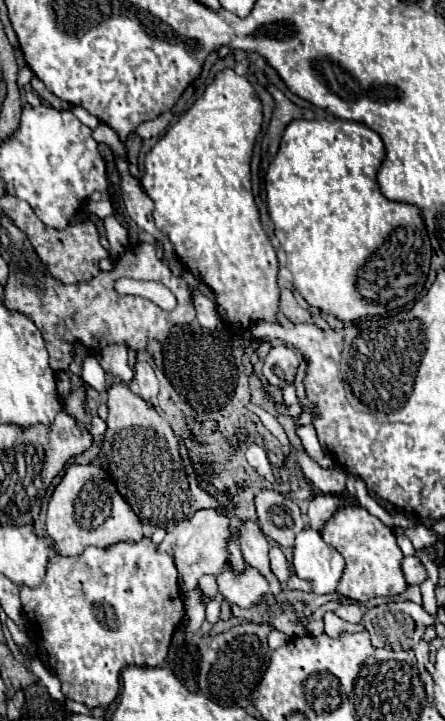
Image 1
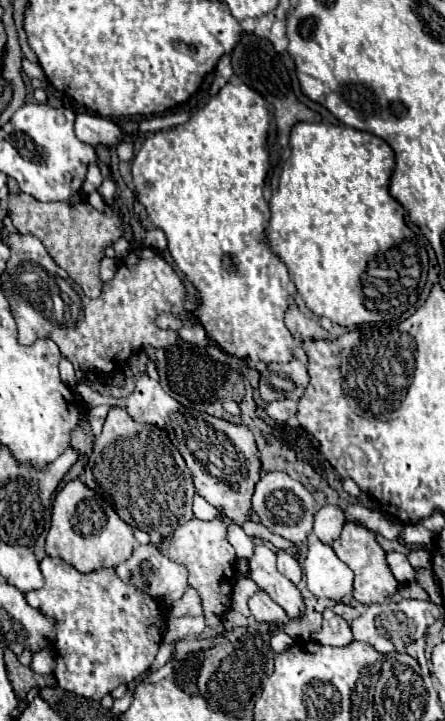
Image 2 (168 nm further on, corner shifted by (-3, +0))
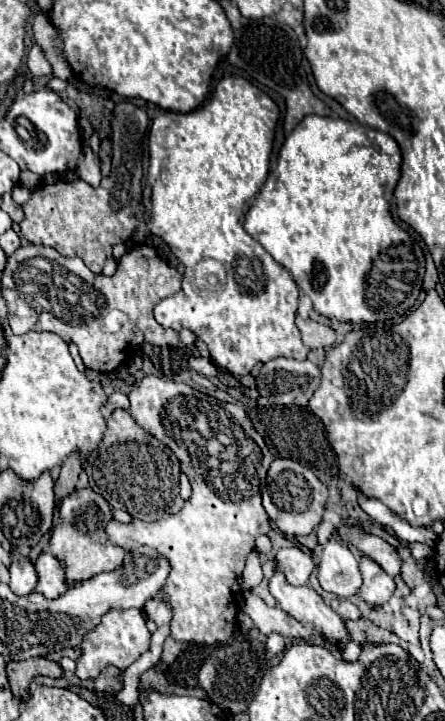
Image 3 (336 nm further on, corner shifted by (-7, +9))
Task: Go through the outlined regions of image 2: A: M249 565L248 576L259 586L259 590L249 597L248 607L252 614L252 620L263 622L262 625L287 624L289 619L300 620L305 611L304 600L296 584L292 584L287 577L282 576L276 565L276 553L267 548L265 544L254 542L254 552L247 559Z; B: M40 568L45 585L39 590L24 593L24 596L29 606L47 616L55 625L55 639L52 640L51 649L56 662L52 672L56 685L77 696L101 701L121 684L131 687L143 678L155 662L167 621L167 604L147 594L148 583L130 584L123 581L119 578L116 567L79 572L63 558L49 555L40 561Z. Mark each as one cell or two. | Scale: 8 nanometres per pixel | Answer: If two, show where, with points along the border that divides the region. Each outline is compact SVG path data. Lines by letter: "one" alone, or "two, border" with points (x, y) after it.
A: two, border (259, 589), (262, 589), (290, 618)
B: one

